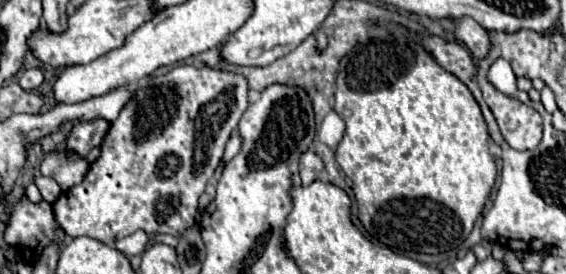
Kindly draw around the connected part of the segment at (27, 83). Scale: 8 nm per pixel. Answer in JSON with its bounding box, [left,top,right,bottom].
[18,68,44,90]

